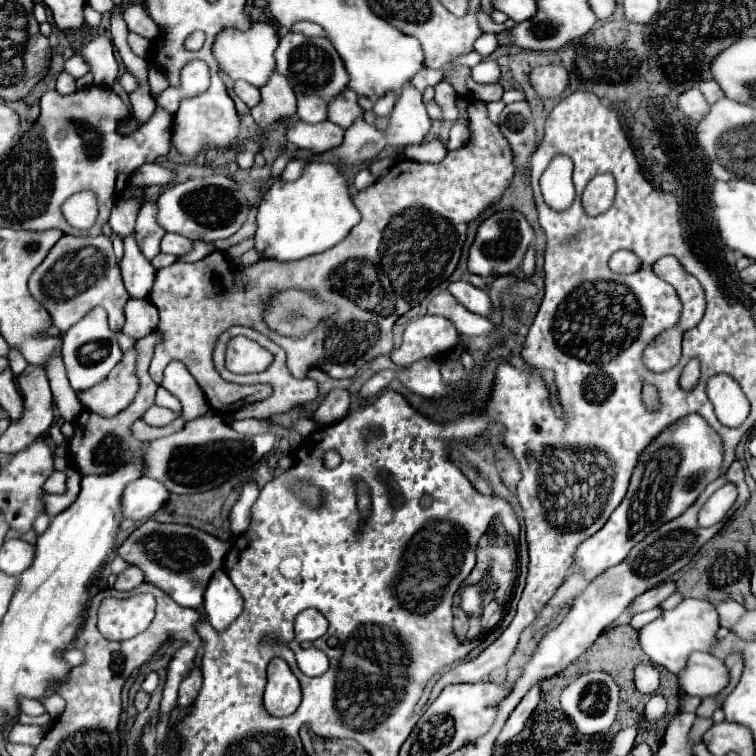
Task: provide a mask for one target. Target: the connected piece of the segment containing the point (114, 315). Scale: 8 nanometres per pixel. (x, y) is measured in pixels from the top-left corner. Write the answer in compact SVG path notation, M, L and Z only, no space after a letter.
M64 235L46 255L46 259L34 269L34 273L30 275L28 281L28 289L30 295L40 301L50 317L52 317L52 325L58 327L60 335L58 339L64 337L64 331L68 331L74 323L78 323L90 309L94 307L104 307L108 313L108 325L112 331L122 331L124 327L124 305L128 303L128 291L124 289L122 277L120 277L120 267L116 263L116 255L112 249L112 241L106 235L98 235L98 237L76 237L76 235Z

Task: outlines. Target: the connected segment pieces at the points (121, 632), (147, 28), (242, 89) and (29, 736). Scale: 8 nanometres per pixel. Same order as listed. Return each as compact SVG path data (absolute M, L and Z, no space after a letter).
M149 594L104 599L98 607L98 629L112 641L131 639L149 626L155 607L155 598Z
M130 3L126 7L124 21L126 21L126 25L128 25L130 31L134 31L134 33L138 33L138 35L142 35L146 39L154 39L160 33L158 25L146 15L144 7L138 5L138 3Z
M236 81L234 83L234 93L248 105L248 107L254 107L260 103L260 91L244 81Z
M16 723L12 727L12 731L8 733L10 743L22 743L22 745L30 745L30 747L40 745L42 737L44 737L44 733L42 733L40 727L36 727L36 725L20 725L20 723Z

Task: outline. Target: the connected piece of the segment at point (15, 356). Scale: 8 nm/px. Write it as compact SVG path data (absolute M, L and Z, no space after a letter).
M16 350L10 351L8 360L10 369L12 370L13 374L16 375L15 377L18 377L18 375L20 375L28 365L22 354Z

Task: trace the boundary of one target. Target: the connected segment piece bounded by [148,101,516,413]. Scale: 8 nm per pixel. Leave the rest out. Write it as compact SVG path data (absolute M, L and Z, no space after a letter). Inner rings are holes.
M470 101L468 119L472 125L470 141L456 151L448 151L440 163L416 163L408 159L398 161L370 189L358 191L354 195L354 201L358 211L362 213L362 221L356 225L356 229L352 229L352 233L348 233L344 241L340 241L338 245L334 245L332 249L320 255L304 257L298 261L260 259L256 263L238 269L224 257L222 251L214 251L196 263L176 261L164 269L158 269L150 293L150 301L156 305L160 313L158 327L164 333L164 341L156 347L156 353L152 357L148 369L150 377L156 383L160 383L164 367L174 359L182 361L186 369L192 373L192 377L196 379L196 383L200 385L200 389L204 391L210 407L220 413L234 413L248 401L246 397L250 397L252 403L252 391L246 385L236 385L220 379L212 363L212 349L218 335L232 325L246 325L250 329L260 331L270 341L278 343L288 355L288 369L296 379L302 379L310 367L318 367L334 379L350 379L356 375L356 369L360 369L368 361L384 353L390 353L392 327L396 319L404 315L408 309L412 309L414 305L418 305L420 299L424 299L434 287L438 287L454 273L462 255L470 221L478 219L484 209L488 209L492 203L504 197L516 171L508 139L500 133L500 127L488 119L486 105L482 101ZM288 287L316 289L322 299L338 305L338 313L334 315L332 321L322 321L304 339L282 337L270 331L262 321L260 303L270 297L270 291L282 291Z

